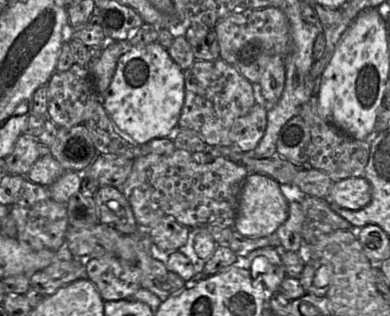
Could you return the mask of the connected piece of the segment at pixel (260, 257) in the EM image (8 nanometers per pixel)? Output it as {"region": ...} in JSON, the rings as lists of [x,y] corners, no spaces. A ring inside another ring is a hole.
{"region":[[[274,247],[256,249],[246,257],[250,261],[253,278],[261,279],[269,293],[277,293],[286,277],[281,256]]]}

